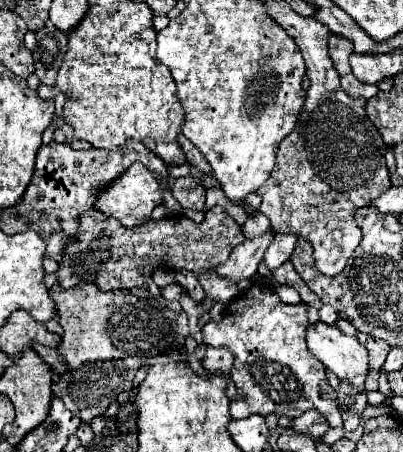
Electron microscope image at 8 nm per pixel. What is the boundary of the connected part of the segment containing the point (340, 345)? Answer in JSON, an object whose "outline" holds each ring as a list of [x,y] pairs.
{"outline":[[[323,322],[309,326],[307,346],[311,354],[325,364],[341,382],[365,392],[365,376],[369,372],[369,354],[355,338],[339,332],[337,326]]]}

